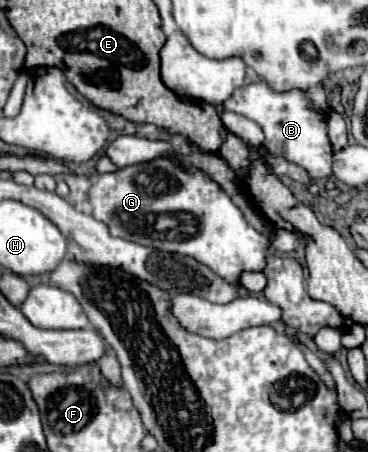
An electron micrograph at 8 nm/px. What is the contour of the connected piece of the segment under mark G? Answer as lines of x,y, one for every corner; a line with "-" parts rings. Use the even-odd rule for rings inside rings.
155,158
155,160
147,162
147,164
133,164
133,166
127,166
127,168
121,168
121,170
117,170
117,172
113,172
113,174
101,174
101,176
95,180
95,184
91,186
91,190
89,190
89,202
91,202
91,206
93,206
93,216
95,216
97,220
105,222
105,224
109,226
109,230
111,230
113,236
119,236
119,238
125,238
125,240
133,240
133,242
143,244
143,246
153,246
153,248
159,248
159,250
165,250
165,252
177,252
177,254
193,256
193,258
199,260
201,264
209,266
215,274
219,274
221,278
225,278
227,282
235,282
235,284
237,284
241,272
245,272
245,270
263,270
263,268
265,268
265,256
267,256
267,252
269,252
269,238
267,238
265,234
253,230
253,228
243,220
241,210
239,210
239,208
231,202
231,198
219,188
219,184
215,184
209,176
205,176
203,172
195,172
195,174
185,172
185,170
177,168
177,164
175,164
173,160
169,160
169,158

